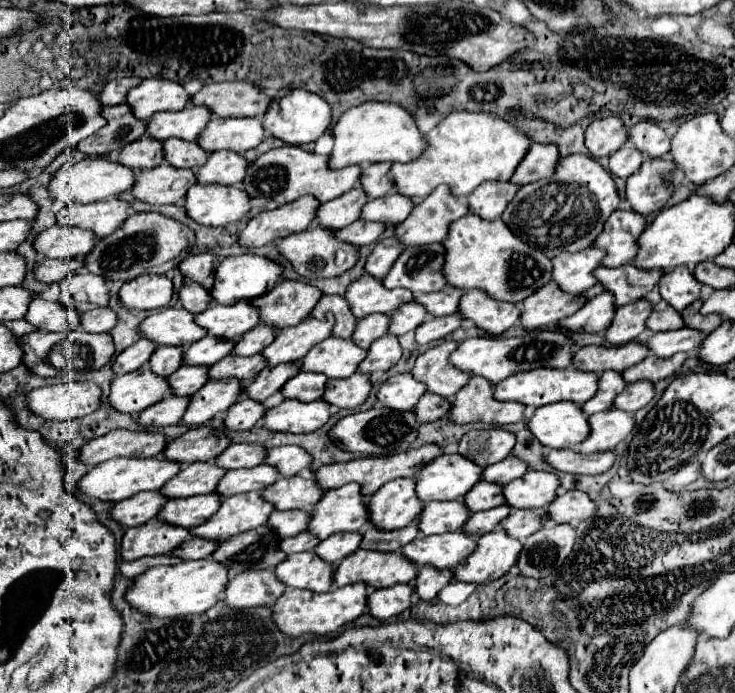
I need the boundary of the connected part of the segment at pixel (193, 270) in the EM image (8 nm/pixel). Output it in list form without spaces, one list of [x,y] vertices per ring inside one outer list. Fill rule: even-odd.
[[[196,254],[196,256],[188,256],[180,262],[180,272],[184,278],[194,280],[196,284],[200,284],[202,288],[210,290],[212,288],[212,280],[214,280],[214,270],[220,264],[220,258],[216,254]]]

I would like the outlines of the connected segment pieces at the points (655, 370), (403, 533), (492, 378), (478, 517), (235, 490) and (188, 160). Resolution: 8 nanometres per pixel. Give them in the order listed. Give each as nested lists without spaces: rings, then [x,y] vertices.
[[[678,352],[670,358],[656,358],[654,354],[648,354],[640,364],[630,366],[628,370],[624,370],[622,378],[626,380],[626,384],[638,382],[638,380],[658,382],[658,380],[664,380],[670,374],[674,374],[684,364],[686,358],[688,358],[688,354],[684,354],[684,352]]]
[[[412,520],[408,526],[400,530],[376,530],[374,526],[368,526],[362,534],[360,548],[364,550],[376,550],[376,552],[400,552],[400,548],[408,542],[412,542],[418,536],[418,522]]]
[[[544,330],[544,332],[530,332],[522,338],[470,338],[458,344],[458,348],[454,350],[454,354],[448,358],[448,362],[470,374],[470,376],[482,376],[486,378],[492,386],[496,386],[500,380],[516,374],[516,372],[524,372],[524,370],[534,370],[540,366],[548,366],[548,368],[568,368],[572,354],[572,340],[568,338],[566,332],[562,330]]]
[[[504,504],[504,506],[496,506],[496,508],[490,508],[490,510],[484,510],[484,512],[476,512],[468,518],[468,522],[464,524],[464,532],[466,534],[472,534],[472,538],[480,538],[482,534],[488,534],[492,532],[500,520],[504,520],[508,516],[510,508]]]
[[[260,464],[250,470],[228,470],[224,478],[220,480],[220,486],[216,486],[216,494],[220,494],[222,498],[228,498],[234,494],[264,490],[276,480],[278,480],[276,468],[266,466],[266,464]]]
[[[168,138],[162,142],[162,146],[164,146],[164,160],[174,168],[196,170],[208,158],[208,152],[202,150],[196,142],[184,142],[180,138]]]

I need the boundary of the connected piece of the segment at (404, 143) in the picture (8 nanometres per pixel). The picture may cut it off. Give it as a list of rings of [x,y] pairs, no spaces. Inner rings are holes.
[[[364,102],[346,110],[332,128],[334,150],[328,160],[330,170],[346,168],[352,164],[368,166],[374,162],[412,162],[424,148],[424,136],[418,132],[412,116],[398,104],[392,102]]]

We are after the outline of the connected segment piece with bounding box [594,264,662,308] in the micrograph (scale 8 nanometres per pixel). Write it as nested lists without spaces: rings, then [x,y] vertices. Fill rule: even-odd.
[[[624,264],[618,268],[598,266],[594,270],[596,280],[604,286],[604,290],[614,294],[614,306],[626,306],[644,298],[660,280],[660,270],[640,270],[632,264]]]

